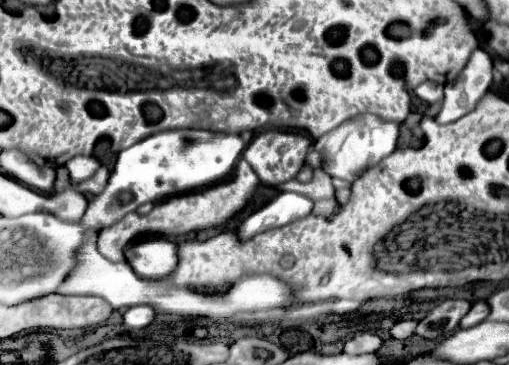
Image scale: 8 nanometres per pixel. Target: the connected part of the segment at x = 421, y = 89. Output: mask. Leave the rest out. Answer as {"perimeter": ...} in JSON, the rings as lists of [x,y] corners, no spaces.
{"perimeter":[[[420,83],[414,89],[414,93],[426,103],[436,103],[436,101],[442,99],[442,85],[438,85],[438,83]]]}

